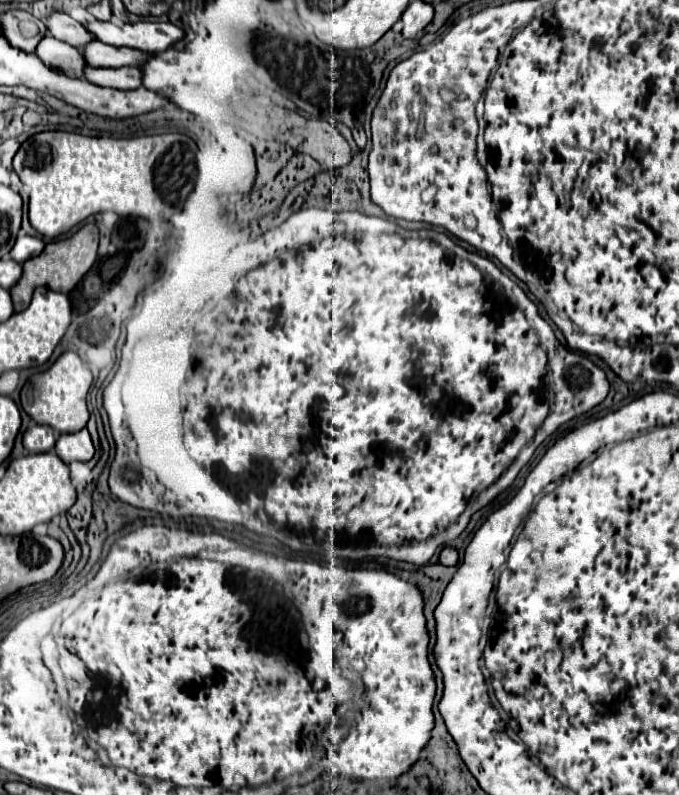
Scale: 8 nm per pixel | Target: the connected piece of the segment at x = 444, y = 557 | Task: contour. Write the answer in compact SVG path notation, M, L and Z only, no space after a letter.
M446 545L442 551L440 551L440 563L442 565L456 565L458 563L458 551L450 545Z

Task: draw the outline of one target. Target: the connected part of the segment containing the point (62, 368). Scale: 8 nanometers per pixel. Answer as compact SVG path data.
M66 351L56 359L56 363L50 369L40 371L26 381L20 393L22 409L40 425L50 425L58 433L76 433L84 429L90 419L86 397L88 397L92 379L94 379L92 371L80 359L80 355L74 351Z

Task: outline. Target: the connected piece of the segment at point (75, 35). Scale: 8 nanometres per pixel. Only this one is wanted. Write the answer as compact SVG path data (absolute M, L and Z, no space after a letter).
M52 11L52 13L48 13L44 23L46 23L46 29L52 37L56 37L72 47L82 47L88 41L92 41L92 33L88 33L78 21L74 21L66 13Z

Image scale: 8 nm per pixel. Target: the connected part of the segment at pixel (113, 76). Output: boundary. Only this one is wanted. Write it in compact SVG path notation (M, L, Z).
M84 67L82 79L112 89L136 89L142 85L142 73L138 67L118 67L118 69L96 69Z

